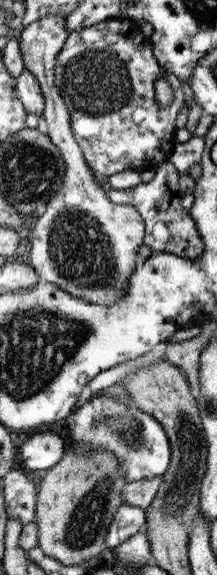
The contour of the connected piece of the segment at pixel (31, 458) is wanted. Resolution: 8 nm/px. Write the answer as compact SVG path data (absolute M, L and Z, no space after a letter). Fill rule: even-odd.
M38 431L30 432L17 447L26 468L31 472L50 470L62 458L67 446L60 434Z

